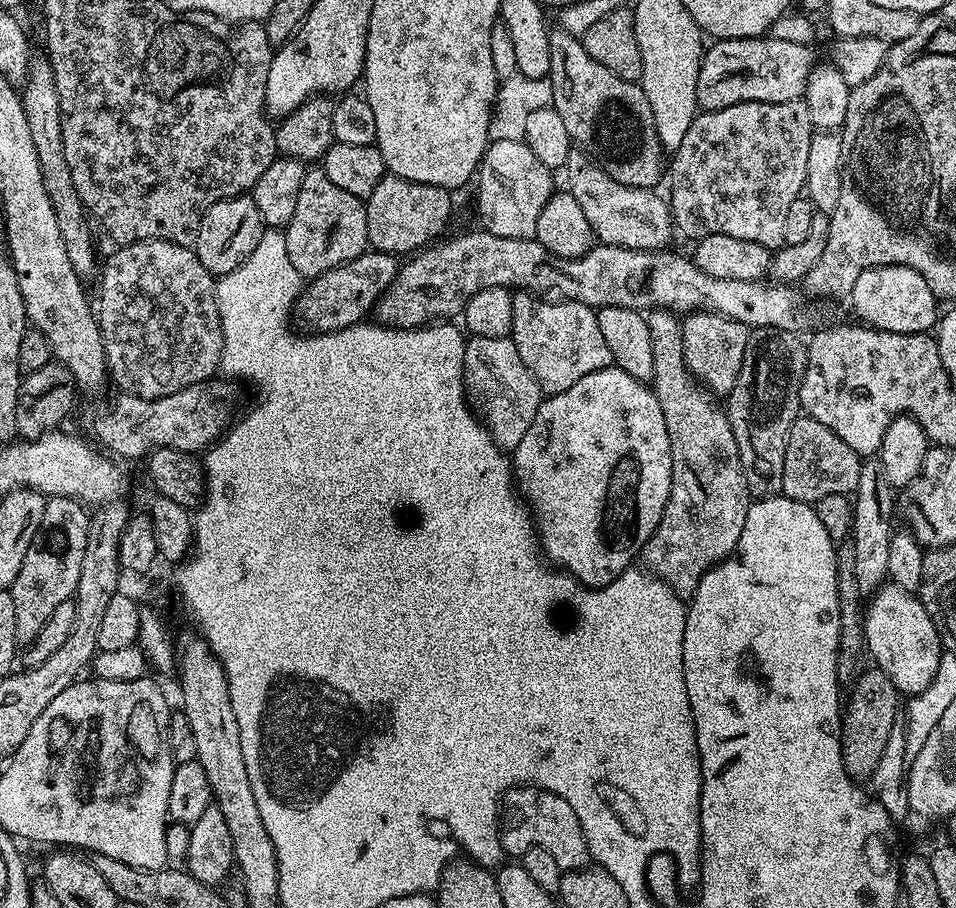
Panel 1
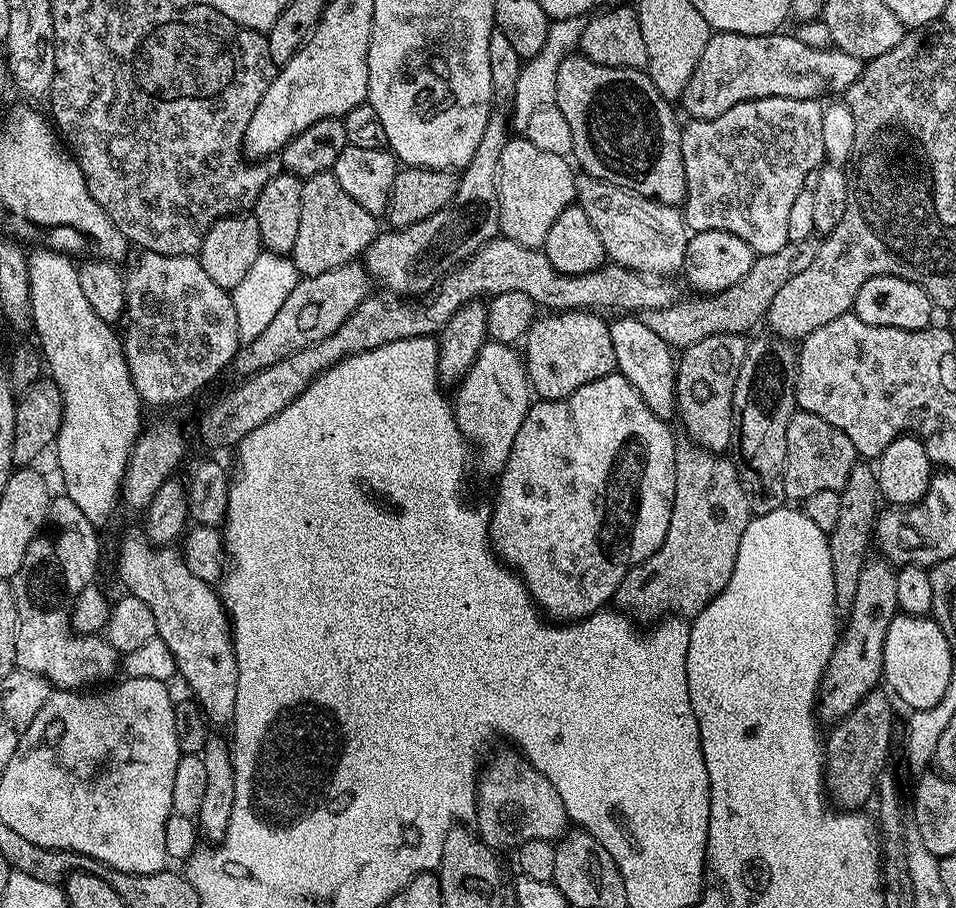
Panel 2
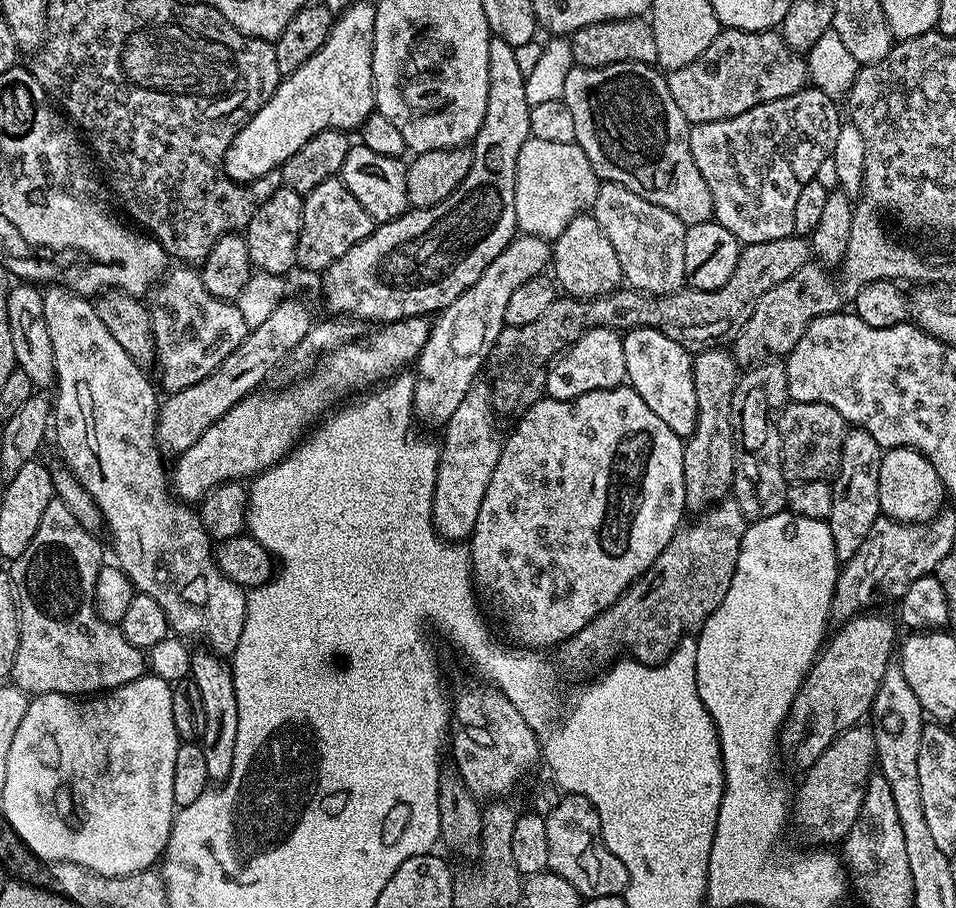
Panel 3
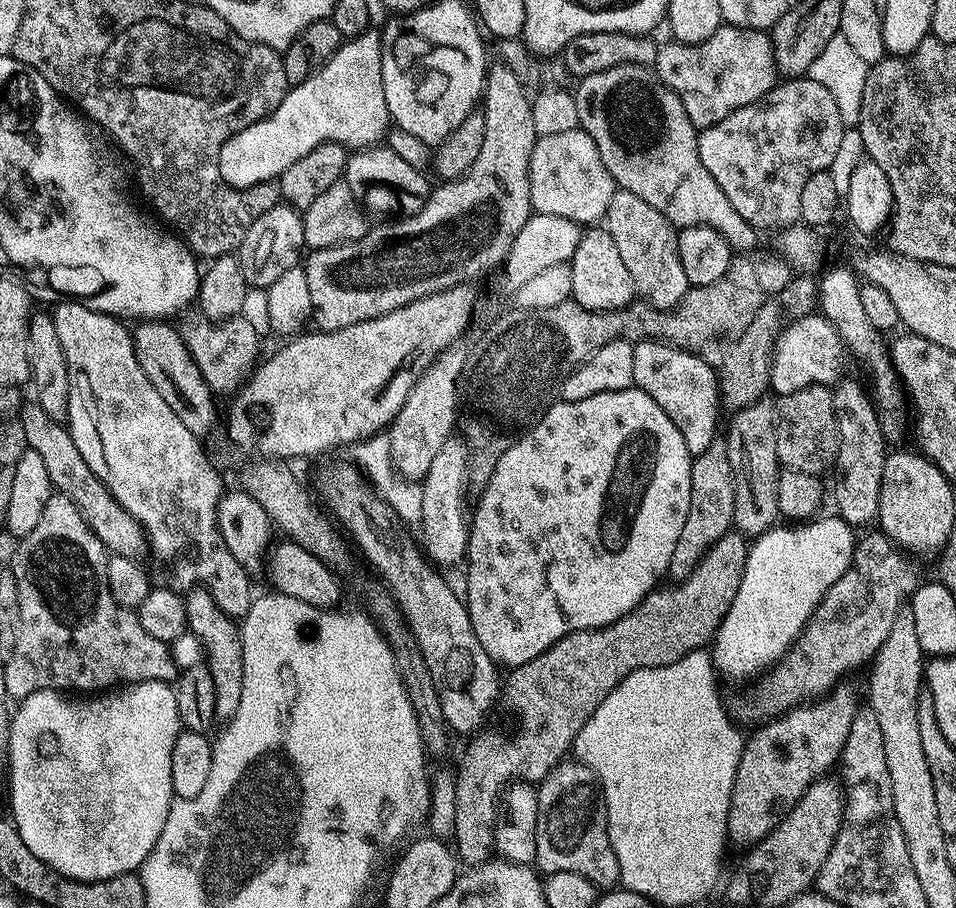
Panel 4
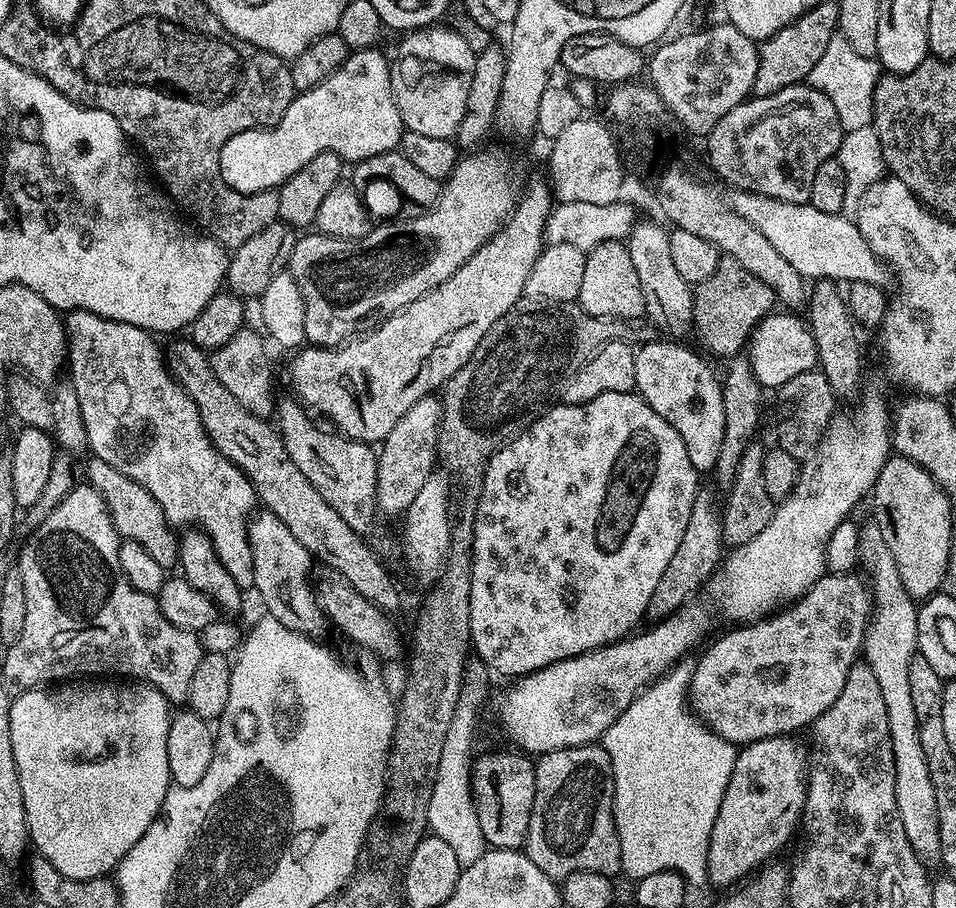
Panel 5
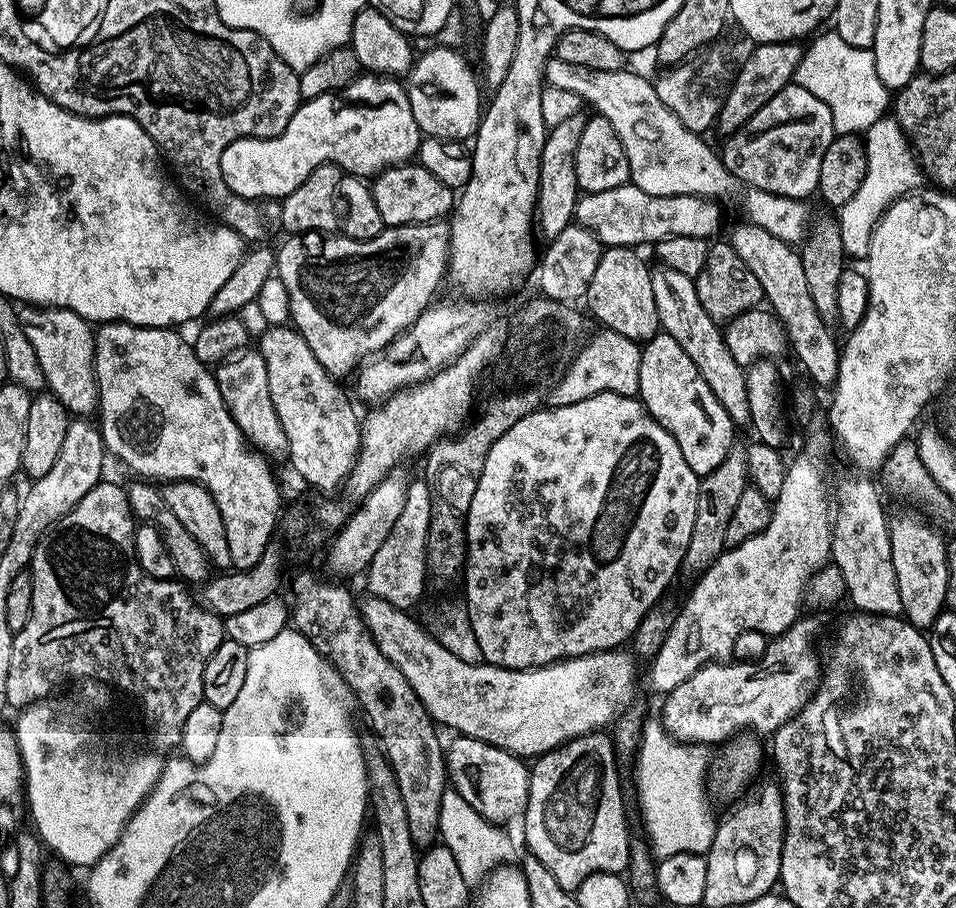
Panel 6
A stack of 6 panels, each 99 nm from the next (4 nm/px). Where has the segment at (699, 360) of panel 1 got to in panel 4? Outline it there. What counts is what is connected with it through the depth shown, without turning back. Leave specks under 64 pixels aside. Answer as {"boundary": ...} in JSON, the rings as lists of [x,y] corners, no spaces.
{"boundary":[[[717,438],[706,454],[698,454],[692,462],[690,470],[690,510],[686,513],[686,522],[682,525],[682,534],[678,537],[678,542],[674,545],[674,554],[670,554],[670,566],[667,575],[673,581],[682,580],[689,576],[698,566],[698,562],[733,527],[734,518],[734,470],[730,466],[728,457],[728,446],[723,439]]]}

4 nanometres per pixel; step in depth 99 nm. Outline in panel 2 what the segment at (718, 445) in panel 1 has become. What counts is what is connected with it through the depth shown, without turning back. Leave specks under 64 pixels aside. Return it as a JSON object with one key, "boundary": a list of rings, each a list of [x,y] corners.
{"boundary":[[[687,438],[677,443],[676,485],[666,538],[662,538],[662,546],[658,546],[658,550],[650,554],[650,558],[646,558],[641,564],[635,564],[629,570],[626,578],[622,578],[614,597],[615,603],[620,603],[621,605],[617,605],[627,610],[633,617],[660,618],[678,610],[681,617],[695,618],[722,591],[726,582],[730,582],[742,534],[746,534],[746,526],[754,513],[748,501],[748,489],[740,479],[740,468],[735,463],[732,465],[728,458],[719,452],[706,450],[701,444],[693,444]]]}

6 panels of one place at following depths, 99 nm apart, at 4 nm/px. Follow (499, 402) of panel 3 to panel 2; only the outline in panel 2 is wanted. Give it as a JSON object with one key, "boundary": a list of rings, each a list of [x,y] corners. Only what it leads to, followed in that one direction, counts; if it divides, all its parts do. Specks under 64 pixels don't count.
{"boundary":[[[813,238],[802,242],[790,242],[782,246],[782,250],[774,254],[756,256],[750,266],[750,274],[734,286],[721,292],[711,294],[693,295],[693,300],[678,298],[670,306],[661,308],[648,308],[639,313],[640,320],[662,338],[662,342],[671,344],[673,349],[683,350],[689,348],[694,342],[708,338],[714,334],[744,334],[747,328],[752,328],[756,323],[763,321],[768,314],[770,302],[774,302],[774,294],[796,277],[800,271],[806,270],[810,262],[814,262],[814,254],[818,254],[820,240]]]}

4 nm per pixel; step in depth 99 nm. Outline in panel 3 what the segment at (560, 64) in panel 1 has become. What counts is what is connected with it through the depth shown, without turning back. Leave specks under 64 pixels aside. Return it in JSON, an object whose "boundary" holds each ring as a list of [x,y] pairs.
{"boundary":[[[614,62],[614,66],[601,68],[573,66],[566,74],[563,102],[574,117],[575,144],[590,158],[590,166],[601,181],[634,190],[638,198],[670,210],[685,226],[713,219],[712,195],[706,180],[698,174],[694,154],[690,154],[688,119],[678,110],[678,102],[670,95],[665,73],[659,67],[642,62]]]}

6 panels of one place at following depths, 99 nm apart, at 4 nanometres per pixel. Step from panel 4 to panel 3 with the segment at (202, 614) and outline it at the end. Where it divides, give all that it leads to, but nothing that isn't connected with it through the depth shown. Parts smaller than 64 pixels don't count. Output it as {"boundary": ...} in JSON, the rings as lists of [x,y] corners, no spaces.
{"boundary":[[[211,650],[193,651],[190,656],[190,678],[198,686],[202,697],[202,711],[206,713],[206,726],[199,738],[200,749],[206,754],[206,774],[209,781],[223,782],[228,779],[234,766],[234,742],[238,738],[238,698],[236,677],[231,663],[223,655]]]}

